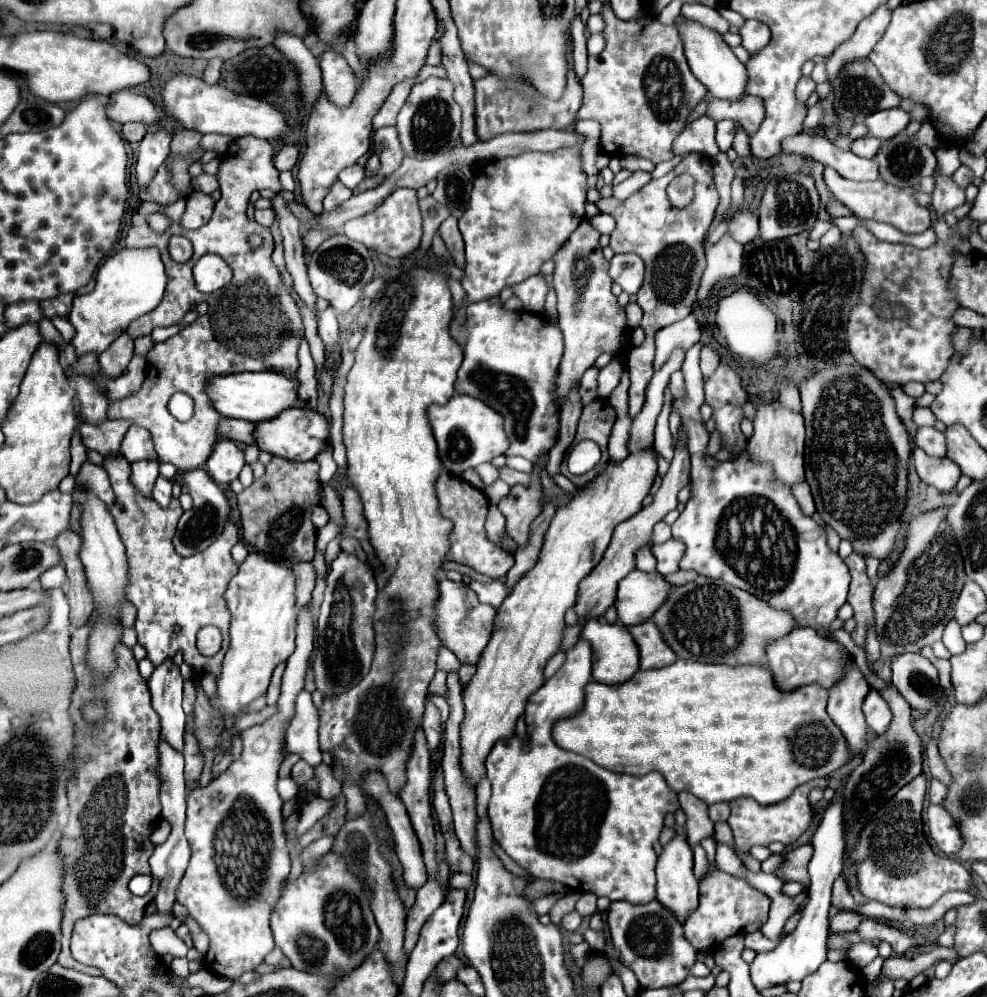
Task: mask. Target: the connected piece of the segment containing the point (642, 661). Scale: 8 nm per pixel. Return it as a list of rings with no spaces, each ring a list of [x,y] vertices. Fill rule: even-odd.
[[[647,620],[639,626],[627,626],[625,630],[633,636],[637,648],[639,648],[639,670],[663,668],[677,660],[677,656],[663,642],[657,626],[651,620]]]

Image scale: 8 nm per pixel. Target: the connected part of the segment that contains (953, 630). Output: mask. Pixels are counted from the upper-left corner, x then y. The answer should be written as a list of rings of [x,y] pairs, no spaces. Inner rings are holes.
[[[951,620],[949,624],[947,624],[947,628],[945,628],[945,632],[943,632],[943,644],[947,646],[947,650],[951,652],[951,654],[961,654],[963,650],[965,650],[965,640],[963,640],[963,636],[961,636],[961,626],[955,622],[955,620]]]

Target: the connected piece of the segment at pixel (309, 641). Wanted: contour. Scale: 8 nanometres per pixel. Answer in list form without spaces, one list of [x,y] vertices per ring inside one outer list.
[[[301,610],[297,618],[297,648],[287,660],[287,668],[283,674],[281,696],[277,700],[279,712],[267,722],[253,726],[241,732],[243,752],[241,758],[235,760],[219,778],[215,778],[205,788],[195,788],[187,798],[187,822],[185,836],[191,846],[191,860],[185,870],[185,878],[181,878],[181,886],[177,888],[177,902],[183,904],[189,916],[201,926],[201,930],[209,936],[209,954],[203,958],[203,966],[213,970],[219,976],[237,980],[243,972],[255,970],[263,964],[265,956],[273,950],[273,934],[269,928],[273,906],[277,906],[277,898],[281,894],[281,886],[285,884],[291,872],[289,846],[283,830],[283,800],[277,792],[277,770],[281,764],[281,750],[285,742],[285,726],[293,716],[293,704],[297,694],[303,690],[307,662],[313,650],[313,620],[309,610]]]

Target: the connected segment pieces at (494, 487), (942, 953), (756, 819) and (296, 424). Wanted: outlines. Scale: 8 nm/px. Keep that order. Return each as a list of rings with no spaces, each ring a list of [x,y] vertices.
[[[498,479],[491,486],[484,488],[485,495],[491,505],[497,505],[510,491],[510,486]]]
[[[935,944],[929,952],[921,952],[919,956],[907,960],[905,956],[895,956],[895,958],[887,958],[883,964],[883,972],[881,978],[887,976],[891,980],[897,978],[905,978],[905,980],[913,980],[919,972],[925,972],[929,966],[933,966],[939,960],[953,960],[959,958],[955,948],[945,948]]]
[[[817,778],[811,780],[803,786],[797,786],[793,796],[779,802],[779,804],[771,804],[771,806],[761,806],[751,798],[737,798],[731,802],[731,816],[729,816],[729,826],[733,830],[733,840],[735,840],[735,848],[739,852],[749,852],[749,848],[753,846],[769,846],[771,842],[781,842],[781,844],[793,844],[803,832],[807,832],[807,828],[813,822],[813,812],[809,806],[809,792],[813,788],[827,788],[827,778]]]
[[[289,408],[279,414],[279,418],[271,418],[269,422],[259,422],[257,426],[257,448],[269,452],[279,458],[289,458],[295,462],[313,460],[317,452],[321,452],[329,438],[329,422],[319,412],[303,410],[303,408]]]

